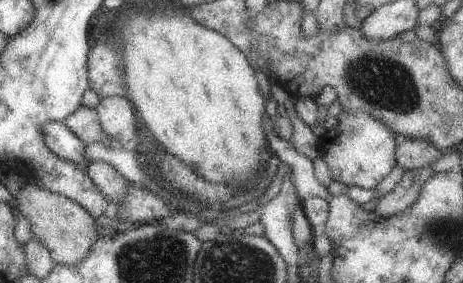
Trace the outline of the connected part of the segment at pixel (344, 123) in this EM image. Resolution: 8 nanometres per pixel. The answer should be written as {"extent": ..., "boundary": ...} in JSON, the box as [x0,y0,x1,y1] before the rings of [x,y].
{"extent":[322,112,400,189],"boundary":[[[342,112],[337,120],[339,123],[335,138],[325,144],[325,156],[322,157],[330,169],[332,180],[347,187],[375,189],[396,166],[394,153],[400,139],[381,122],[368,115],[353,117]]]}

